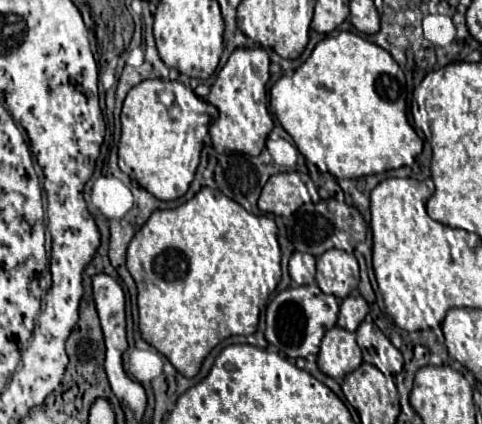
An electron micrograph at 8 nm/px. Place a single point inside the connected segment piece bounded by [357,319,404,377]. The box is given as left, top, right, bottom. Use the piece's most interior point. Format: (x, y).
(377, 349)

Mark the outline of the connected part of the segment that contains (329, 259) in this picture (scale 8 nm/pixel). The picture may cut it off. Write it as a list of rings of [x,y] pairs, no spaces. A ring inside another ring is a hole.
[[[329,249],[317,259],[317,285],[323,293],[345,299],[359,285],[359,265],[353,253]]]

